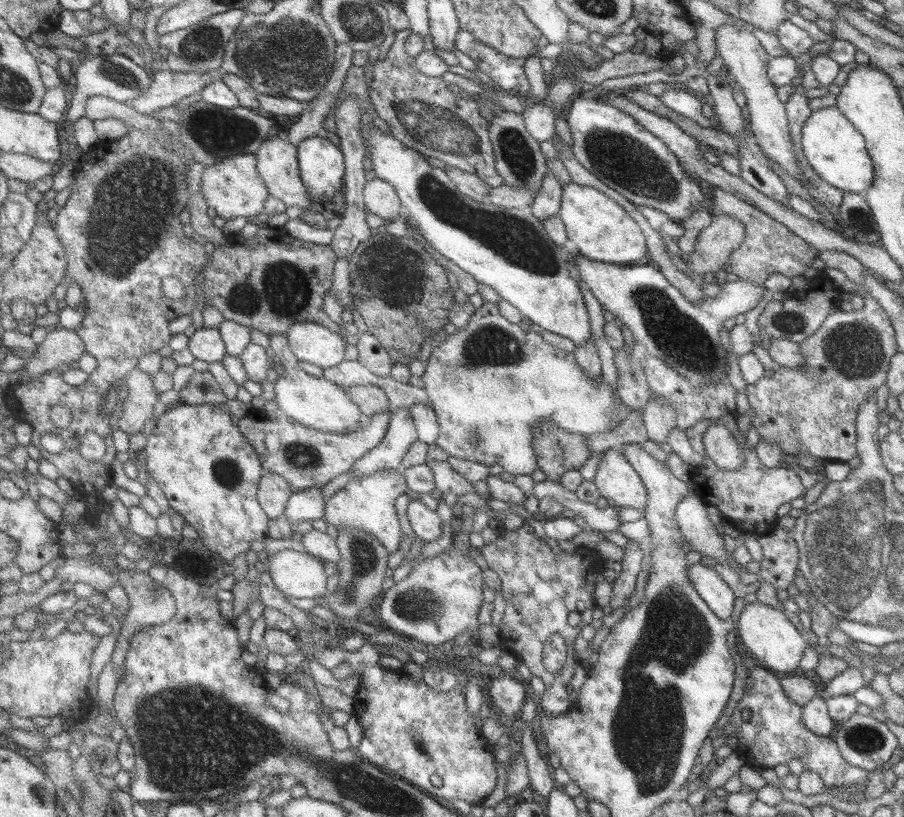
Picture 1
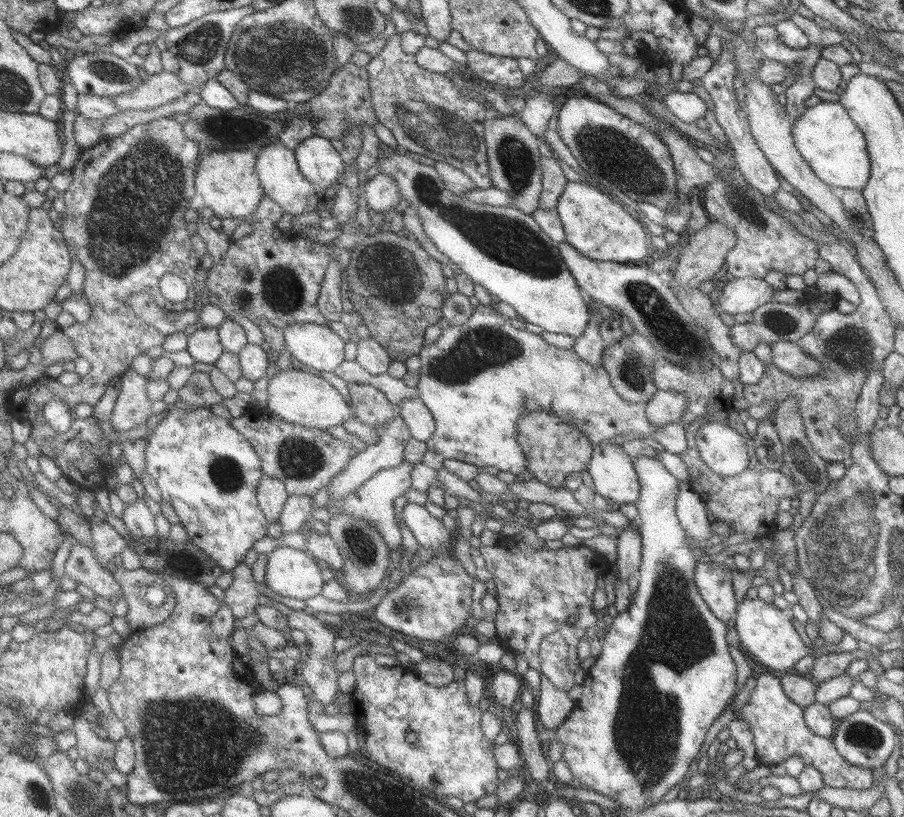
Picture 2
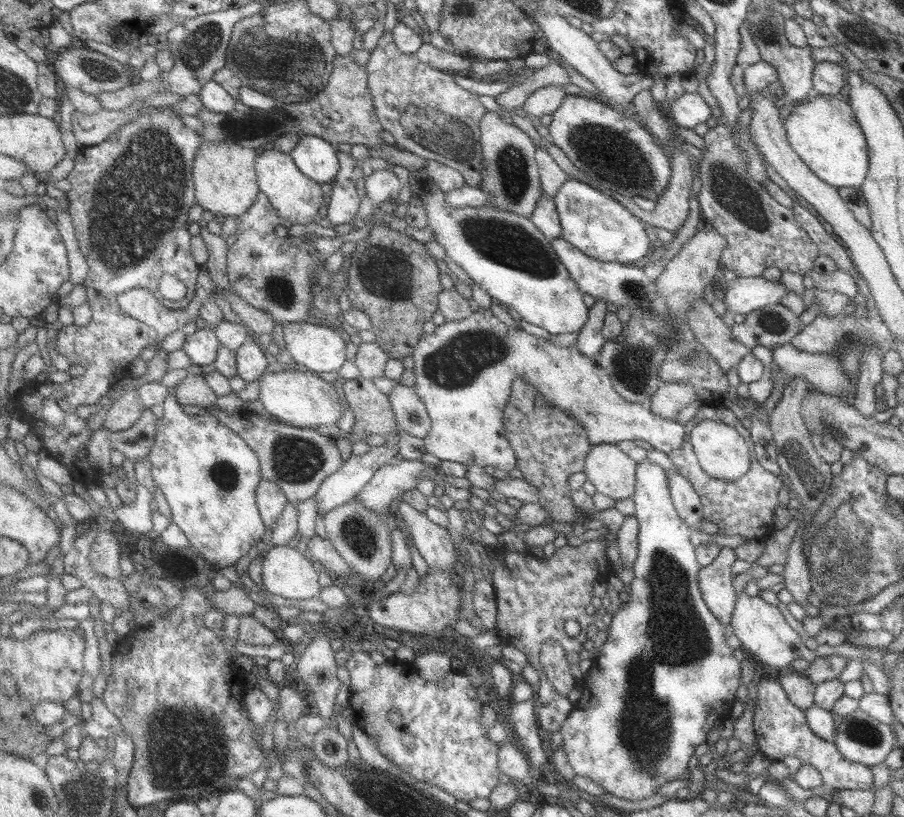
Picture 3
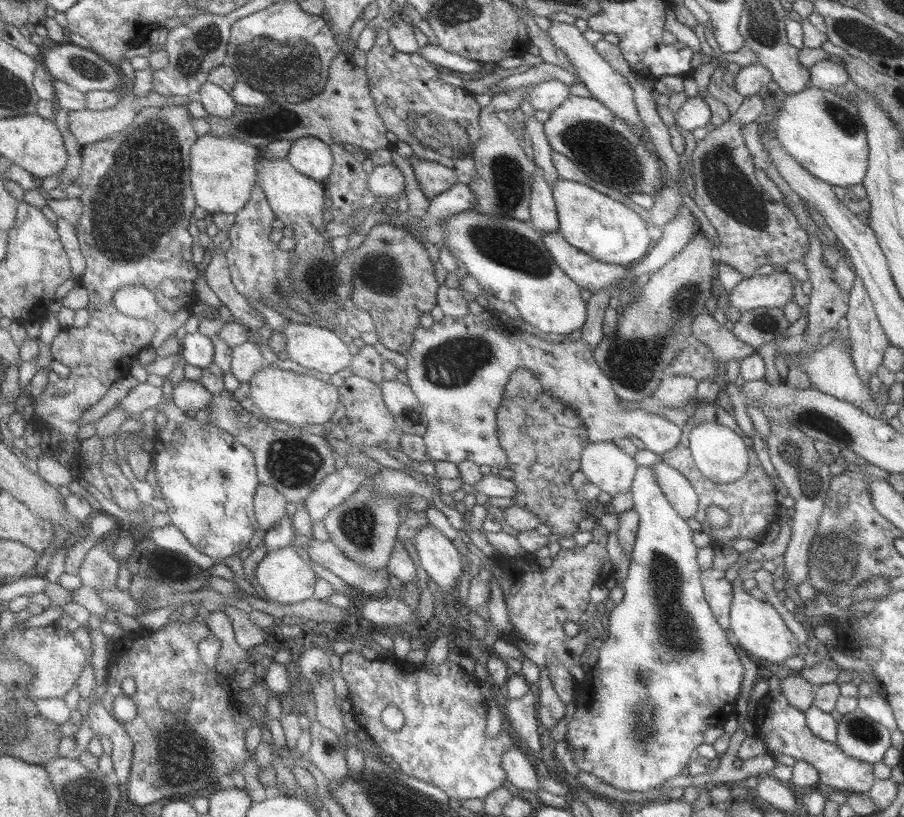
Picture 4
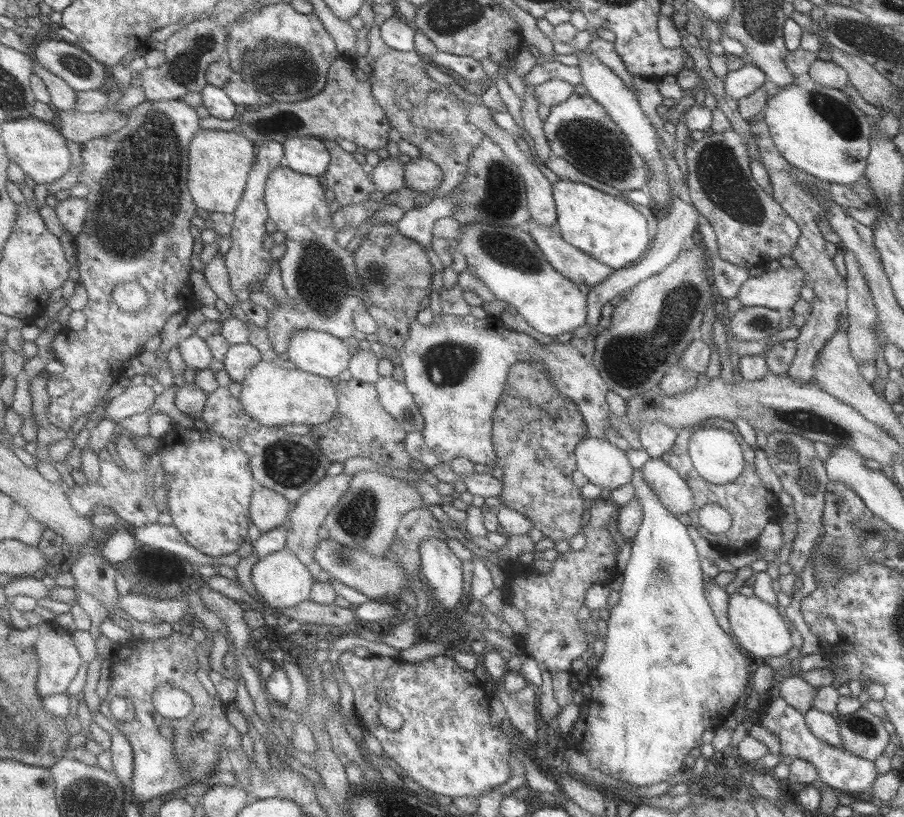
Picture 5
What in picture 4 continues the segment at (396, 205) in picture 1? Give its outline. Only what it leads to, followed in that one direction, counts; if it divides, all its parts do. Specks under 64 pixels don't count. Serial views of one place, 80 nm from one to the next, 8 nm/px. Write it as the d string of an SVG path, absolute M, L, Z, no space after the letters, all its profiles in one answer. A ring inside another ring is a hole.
M390 163L384 166L376 166L369 173L369 191L379 201L394 201L405 191L405 176L403 172Z

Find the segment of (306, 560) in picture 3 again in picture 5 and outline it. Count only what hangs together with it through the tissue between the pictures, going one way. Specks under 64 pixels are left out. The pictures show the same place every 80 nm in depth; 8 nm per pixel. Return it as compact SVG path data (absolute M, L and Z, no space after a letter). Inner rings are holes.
M289 549L259 558L252 569L252 582L257 592L264 598L264 603L275 608L291 608L309 600L312 595L313 578L309 567Z

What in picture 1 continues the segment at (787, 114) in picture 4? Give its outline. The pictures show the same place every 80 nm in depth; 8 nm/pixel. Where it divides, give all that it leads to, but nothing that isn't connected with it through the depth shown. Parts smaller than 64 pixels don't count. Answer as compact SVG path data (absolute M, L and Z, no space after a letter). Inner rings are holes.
M834 106L810 112L801 127L800 145L805 162L825 184L844 193L862 196L869 189L873 181L873 166L864 148L864 138Z

